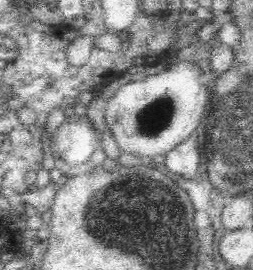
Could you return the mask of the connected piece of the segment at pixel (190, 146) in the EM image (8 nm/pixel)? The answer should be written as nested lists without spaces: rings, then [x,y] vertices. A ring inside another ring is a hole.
[[[191,134],[181,144],[177,144],[173,150],[167,152],[165,164],[171,172],[181,174],[185,178],[193,178],[199,168],[199,158],[201,158],[199,138],[197,138],[197,134]]]

